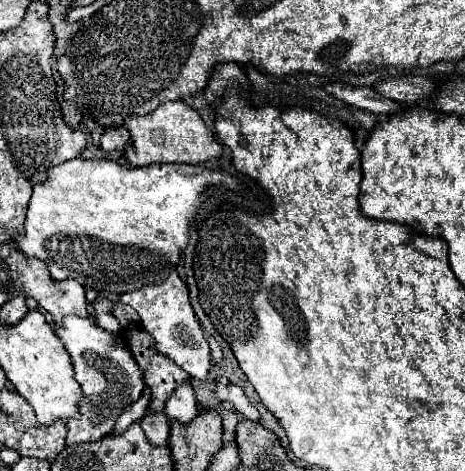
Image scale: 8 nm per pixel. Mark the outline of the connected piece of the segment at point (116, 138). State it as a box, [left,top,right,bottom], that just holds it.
[101,125,129,153]

